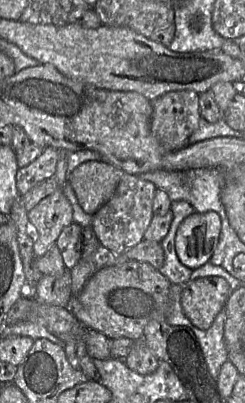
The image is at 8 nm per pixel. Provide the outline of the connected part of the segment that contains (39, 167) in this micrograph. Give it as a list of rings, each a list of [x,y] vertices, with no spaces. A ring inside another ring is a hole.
[[[47,147],[32,163],[19,168],[16,174],[16,186],[20,196],[37,184],[54,177],[59,157],[59,149]]]

